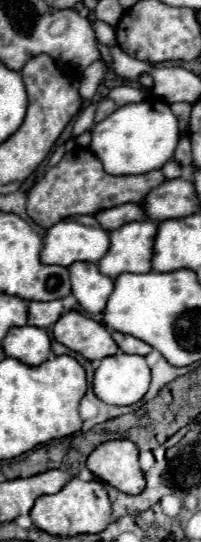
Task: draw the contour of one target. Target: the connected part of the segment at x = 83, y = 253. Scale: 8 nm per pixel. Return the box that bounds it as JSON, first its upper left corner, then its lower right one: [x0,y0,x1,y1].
[40,215,108,267]

